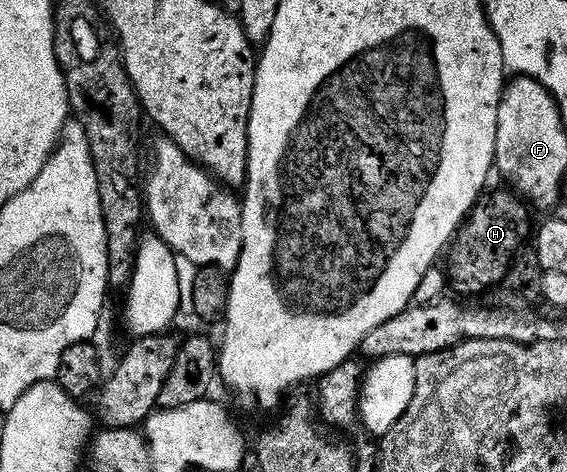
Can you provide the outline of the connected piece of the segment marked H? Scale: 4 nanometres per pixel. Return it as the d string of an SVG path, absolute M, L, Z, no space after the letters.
M485 191L464 217L450 248L452 257L446 265L447 283L451 290L453 288L464 296L472 296L475 292L484 292L502 283L509 275L514 257L521 251L525 243L523 240L527 236L529 239L534 224L528 221L529 205L515 191L507 191Z

